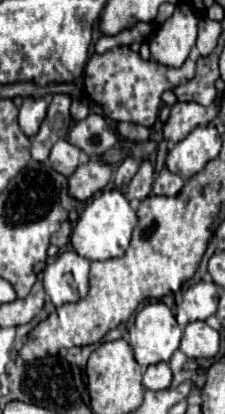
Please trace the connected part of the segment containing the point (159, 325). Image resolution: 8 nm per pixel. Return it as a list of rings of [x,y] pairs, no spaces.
[[[149,302],[149,304],[145,304],[143,310],[135,318],[135,326],[129,330],[129,344],[133,348],[135,360],[143,368],[147,368],[151,364],[159,364],[159,362],[169,362],[171,370],[173,372],[179,372],[183,368],[183,364],[187,362],[187,356],[183,356],[183,352],[177,350],[179,348],[179,342],[181,342],[181,328],[179,328],[173,312],[163,302]]]

